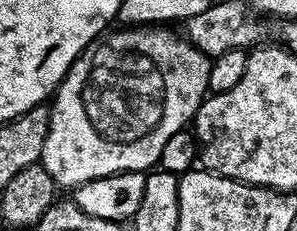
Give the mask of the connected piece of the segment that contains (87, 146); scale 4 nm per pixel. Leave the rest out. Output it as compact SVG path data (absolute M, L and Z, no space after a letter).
M130 26L126 28L128 29L127 32L107 31L78 55L76 62L70 67L68 74L62 79L62 83L58 85L52 97L54 109L51 107L48 112L50 129L46 135L40 163L47 168L48 174L52 176L59 189L73 190L79 184L96 178L115 176L117 172L141 172L153 169L161 161L162 151L168 142L168 138L172 138L172 134L183 131L193 121L194 115L198 113L199 106L202 105L202 101L208 95L212 60L211 57L205 56L202 51L194 47L189 40L183 38L179 33L178 37L172 29L164 27L168 26Z

